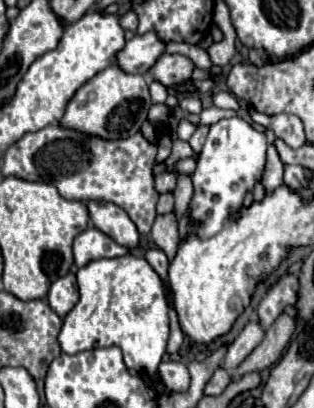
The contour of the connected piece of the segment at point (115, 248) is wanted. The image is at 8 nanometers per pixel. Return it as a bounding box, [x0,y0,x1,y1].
[73,228,129,268]

